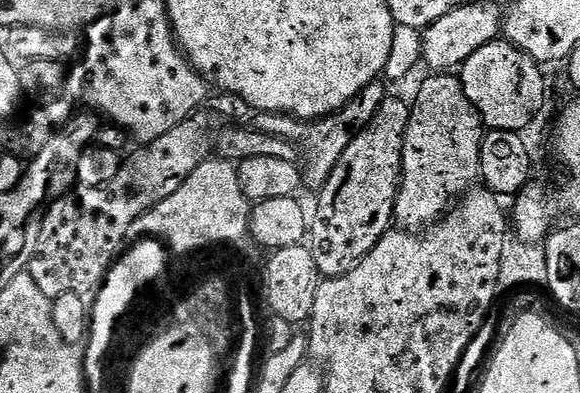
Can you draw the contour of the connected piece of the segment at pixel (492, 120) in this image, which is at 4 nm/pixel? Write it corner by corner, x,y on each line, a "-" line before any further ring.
502,38
494,39
492,43
481,45
481,49
477,49
477,53
473,53
469,61
463,63
463,92
479,110
479,116
490,130
523,133
547,99
547,83
543,80
543,71
544,68
519,47

